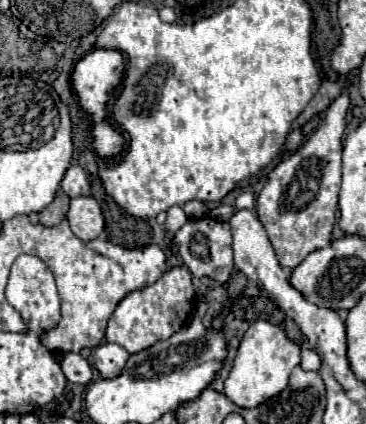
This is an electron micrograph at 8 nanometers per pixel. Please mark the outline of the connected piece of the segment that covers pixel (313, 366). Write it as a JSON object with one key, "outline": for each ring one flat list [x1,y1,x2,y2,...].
{"outline":[[302,350,302,354,300,354,300,366,304,368,304,370,314,370,314,372,318,372,320,370,320,356,314,352,314,350]]}

